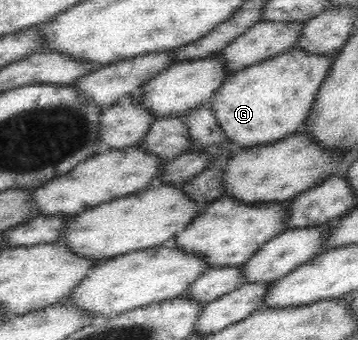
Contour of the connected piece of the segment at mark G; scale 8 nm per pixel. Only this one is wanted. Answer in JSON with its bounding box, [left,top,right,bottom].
[207,48,333,147]

